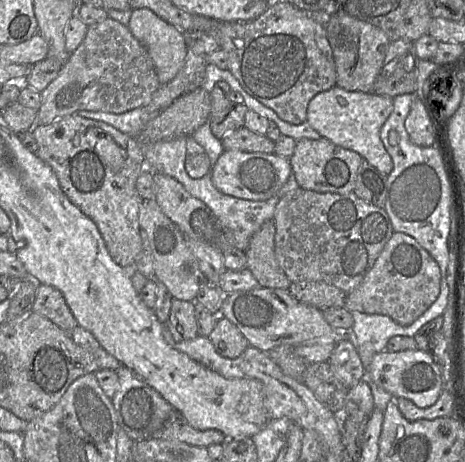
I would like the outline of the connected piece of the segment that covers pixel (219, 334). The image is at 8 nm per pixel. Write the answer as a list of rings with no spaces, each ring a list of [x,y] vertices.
[[[221,314],[217,318],[209,338],[217,354],[228,359],[239,357],[249,346],[239,329]]]

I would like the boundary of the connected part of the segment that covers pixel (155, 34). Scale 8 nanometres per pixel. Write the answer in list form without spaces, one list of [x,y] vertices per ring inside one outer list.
[[[148,8],[132,9],[128,28],[147,49],[160,85],[170,82],[184,65],[188,37]]]

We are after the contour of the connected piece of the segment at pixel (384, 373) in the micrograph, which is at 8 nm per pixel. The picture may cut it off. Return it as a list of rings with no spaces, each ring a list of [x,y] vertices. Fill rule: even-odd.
[[[420,349],[399,352],[382,351],[373,357],[368,373],[376,385],[392,396],[409,399],[419,408],[427,408],[435,404],[443,390],[440,369],[430,351]]]

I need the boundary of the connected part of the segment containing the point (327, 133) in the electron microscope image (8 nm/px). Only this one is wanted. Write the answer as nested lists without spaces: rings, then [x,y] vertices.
[[[337,85],[316,94],[307,107],[307,123],[322,138],[358,153],[382,174],[388,175],[393,162],[381,139],[380,129],[393,110],[393,98],[375,93],[348,91]]]

